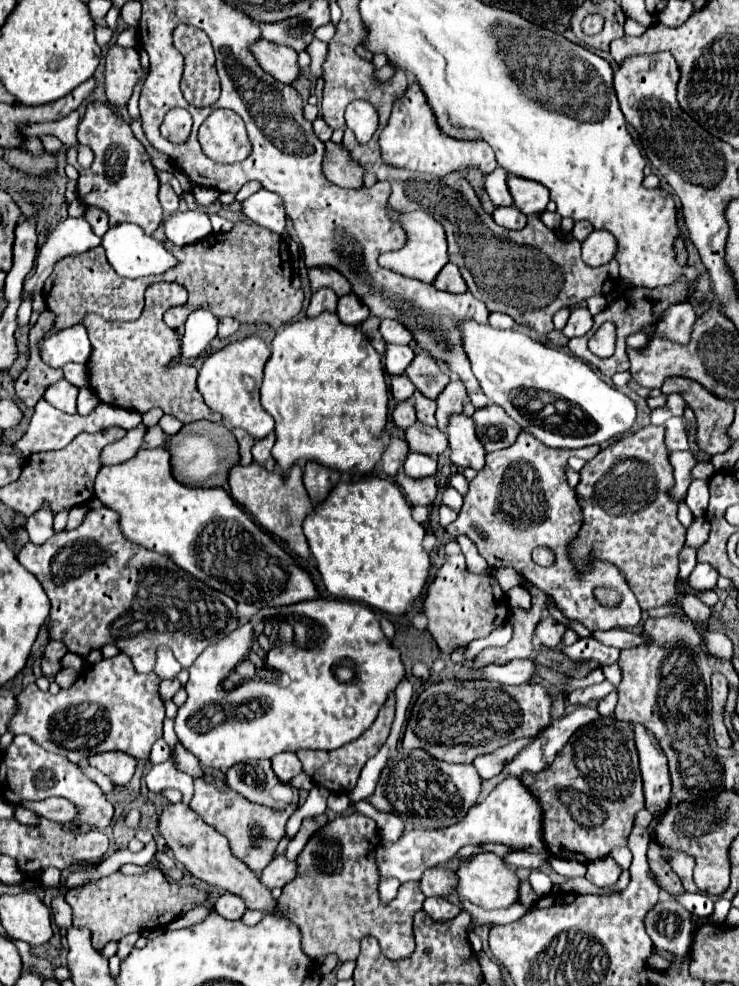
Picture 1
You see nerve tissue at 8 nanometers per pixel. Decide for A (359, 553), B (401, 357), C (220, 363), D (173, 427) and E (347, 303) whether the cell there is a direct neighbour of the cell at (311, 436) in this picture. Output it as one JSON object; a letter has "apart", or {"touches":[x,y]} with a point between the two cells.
{"A":{"touches":[322,465]},"B":{"touches":[383,367]},"C":{"touches":[259,392]},"D":"apart","E":{"touches":[345,323]}}

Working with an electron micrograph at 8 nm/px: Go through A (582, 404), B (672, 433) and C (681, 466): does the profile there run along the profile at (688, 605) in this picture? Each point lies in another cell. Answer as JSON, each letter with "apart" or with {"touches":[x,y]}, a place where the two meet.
{"A":{"touches":[620,437]},"B":{"touches":[663,439]},"C":{"touches":[673,479]}}

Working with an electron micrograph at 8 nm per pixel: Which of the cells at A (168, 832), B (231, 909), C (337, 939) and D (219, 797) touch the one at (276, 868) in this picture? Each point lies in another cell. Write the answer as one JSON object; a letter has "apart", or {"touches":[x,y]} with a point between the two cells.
{"A":{"touches":[263,883]},"B":"apart","C":{"touches":[294,877]},"D":{"touches":[265,866]}}

